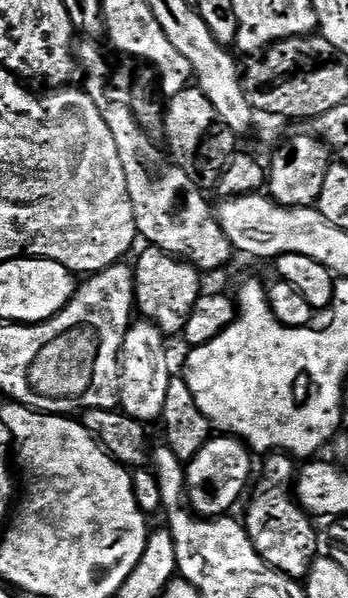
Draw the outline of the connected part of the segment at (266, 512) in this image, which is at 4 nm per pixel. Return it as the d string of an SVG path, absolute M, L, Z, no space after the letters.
M267 486L247 506L245 525L247 527L247 535L253 544L253 548L257 548L259 555L277 572L281 572L285 576L296 580L306 579L307 572L310 570L312 562L315 561L317 555L320 553L319 538L315 535L314 524L316 525L312 515L308 514L307 511L299 505L288 487L286 490L283 486Z

